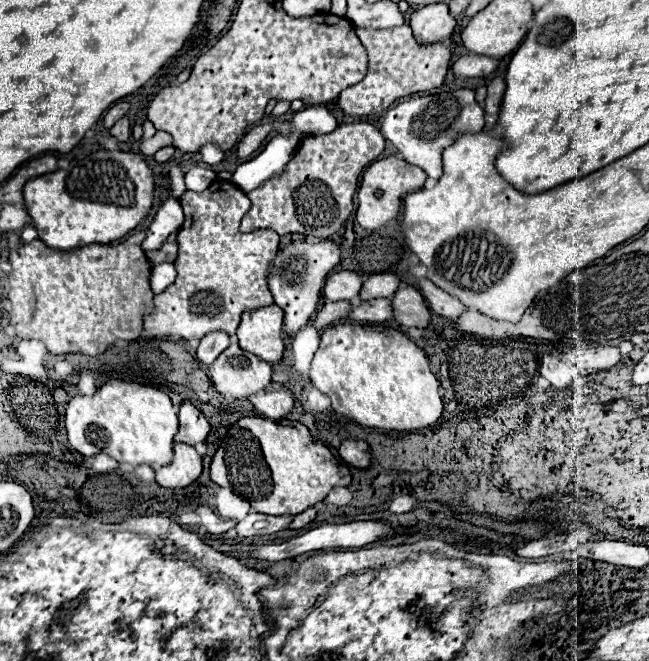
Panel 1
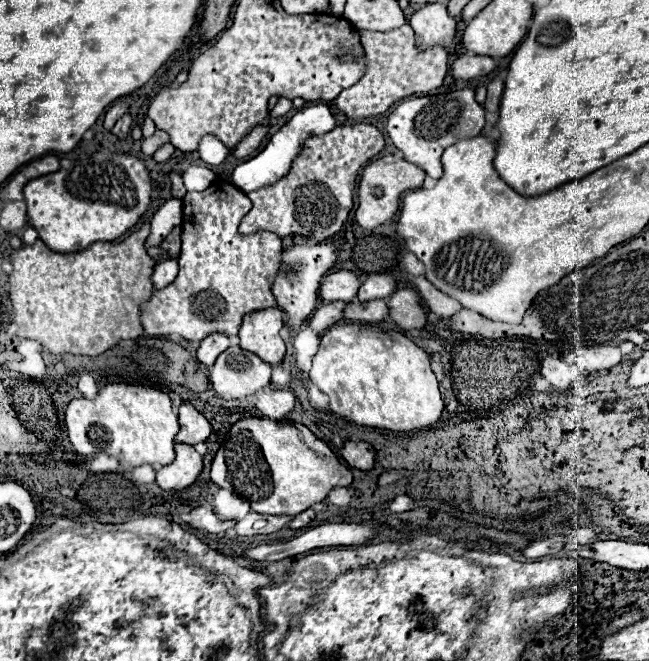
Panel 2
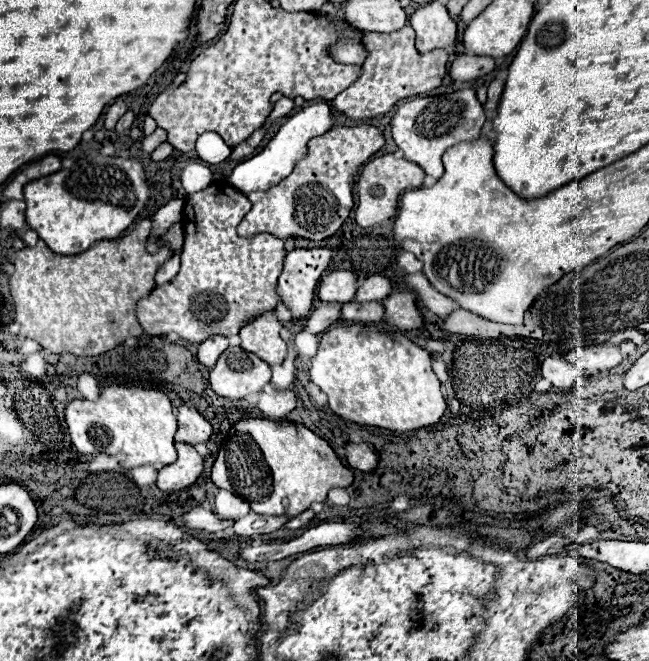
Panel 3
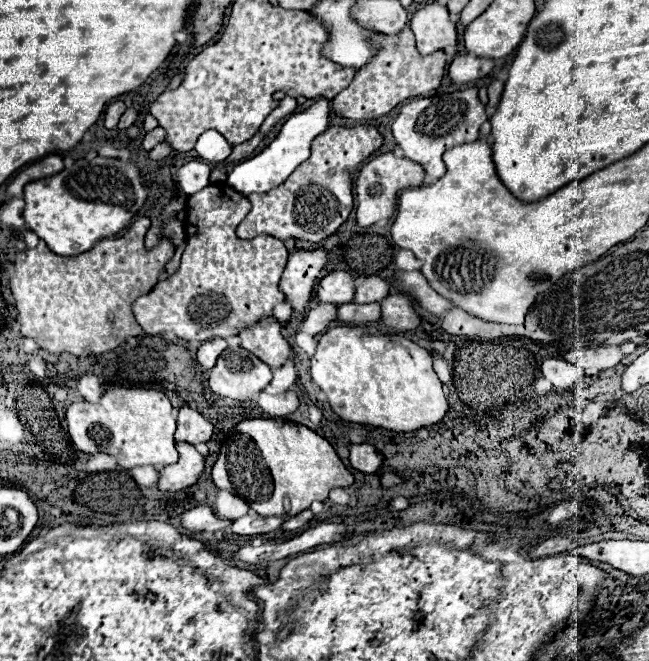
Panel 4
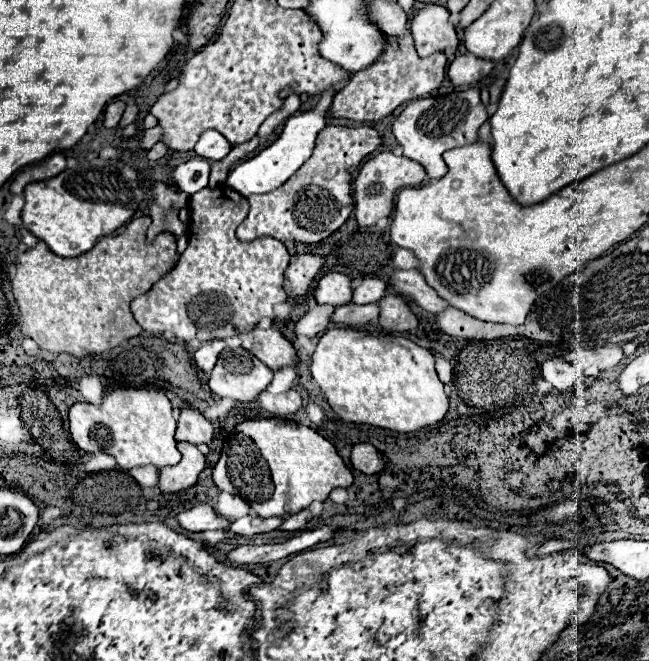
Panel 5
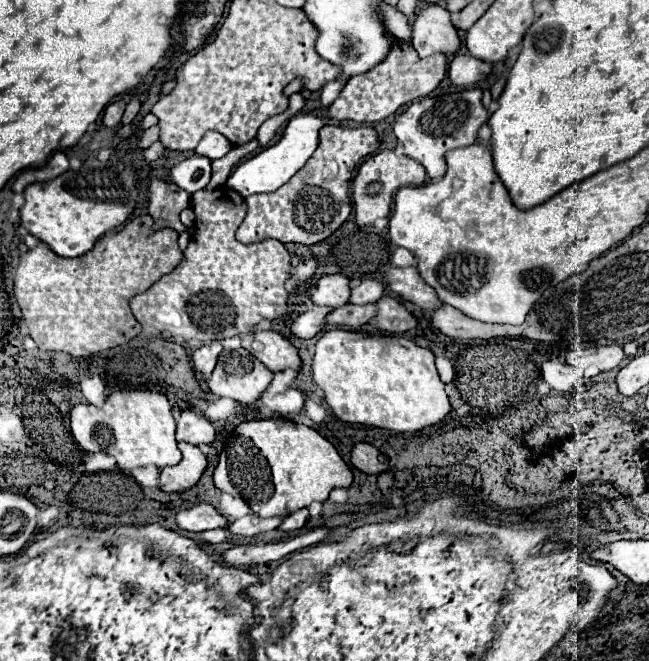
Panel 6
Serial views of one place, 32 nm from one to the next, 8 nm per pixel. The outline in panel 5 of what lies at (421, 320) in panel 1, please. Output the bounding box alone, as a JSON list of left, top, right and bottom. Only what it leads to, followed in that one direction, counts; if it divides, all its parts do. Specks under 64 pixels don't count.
[378,296,418,332]

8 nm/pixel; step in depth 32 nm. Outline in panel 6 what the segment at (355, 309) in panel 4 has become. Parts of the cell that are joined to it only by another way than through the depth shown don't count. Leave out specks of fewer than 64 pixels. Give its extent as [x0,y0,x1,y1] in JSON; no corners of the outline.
[326,306,376,328]

